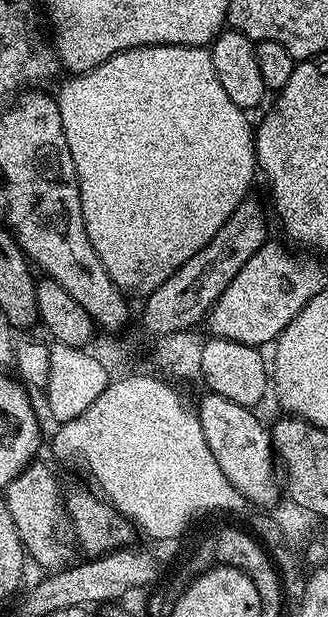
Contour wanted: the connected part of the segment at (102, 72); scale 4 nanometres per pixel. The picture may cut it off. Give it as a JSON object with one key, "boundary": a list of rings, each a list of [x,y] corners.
{"boundary":[[[157,45],[156,47],[134,47],[128,51],[109,57],[101,65],[82,73],[70,76],[71,80],[57,91],[61,125],[65,133],[65,141],[69,141],[69,153],[73,153],[73,165],[79,182],[81,209],[85,221],[85,233],[97,249],[97,257],[101,257],[101,265],[109,273],[111,280],[119,286],[120,291],[128,296],[140,295],[146,297],[156,291],[162,283],[193,253],[205,249],[209,241],[229,221],[229,217],[237,209],[241,201],[239,195],[239,147],[247,143],[247,134],[252,134],[253,123],[246,119],[244,108],[233,105],[229,101],[229,93],[225,93],[221,81],[217,81],[217,69],[213,69],[213,57],[207,47],[186,47],[185,45]]]}

